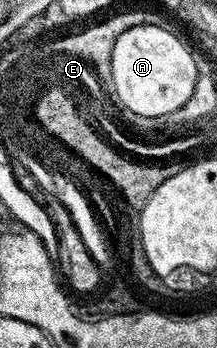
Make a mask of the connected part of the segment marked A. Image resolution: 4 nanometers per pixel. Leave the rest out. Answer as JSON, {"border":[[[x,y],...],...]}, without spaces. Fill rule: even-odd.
{"border":[[[165,25],[128,28],[114,41],[111,50],[115,99],[123,111],[136,110],[149,118],[169,119],[182,108],[196,88],[198,76],[195,51],[189,50]]]}

